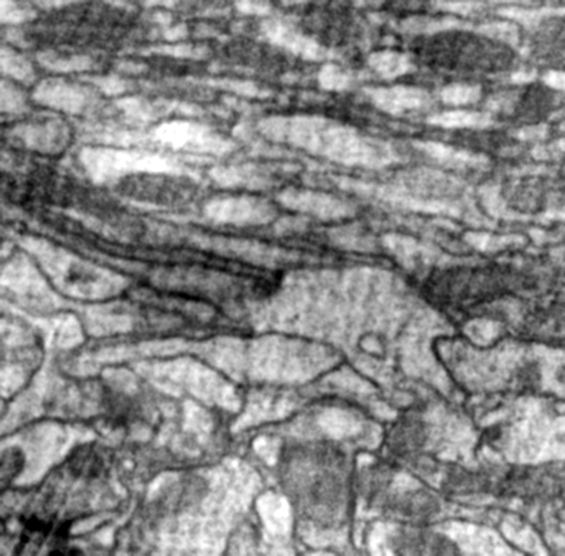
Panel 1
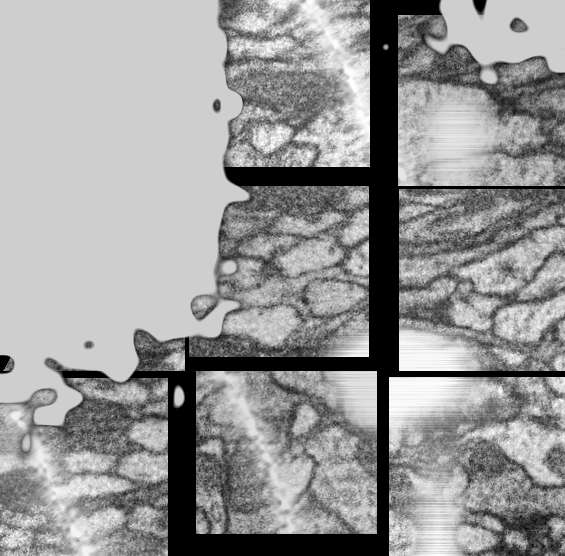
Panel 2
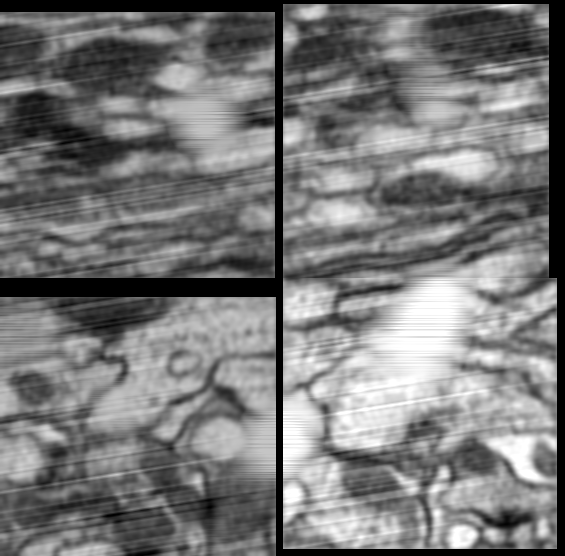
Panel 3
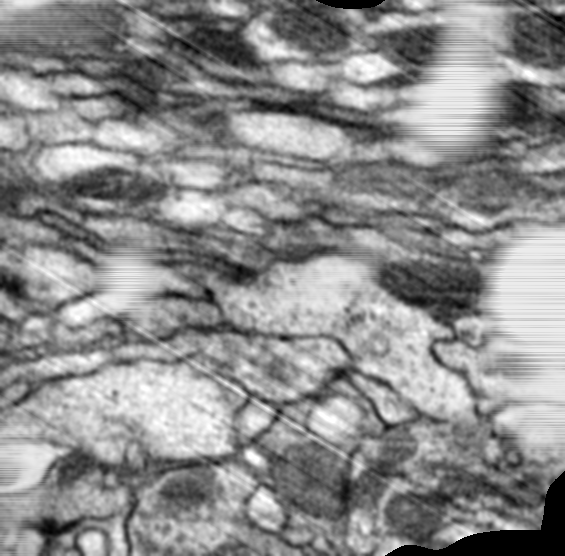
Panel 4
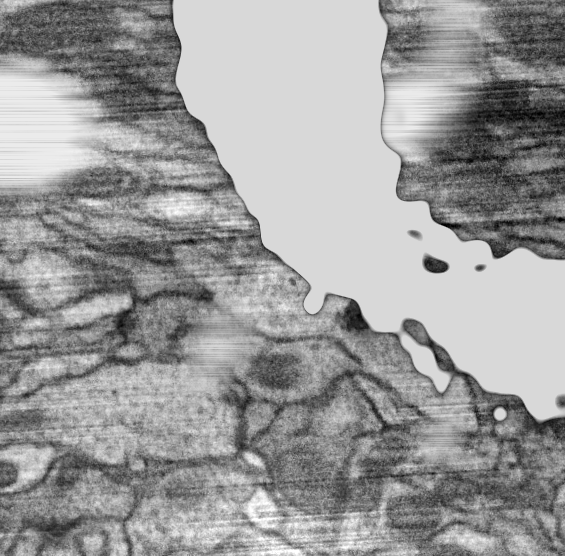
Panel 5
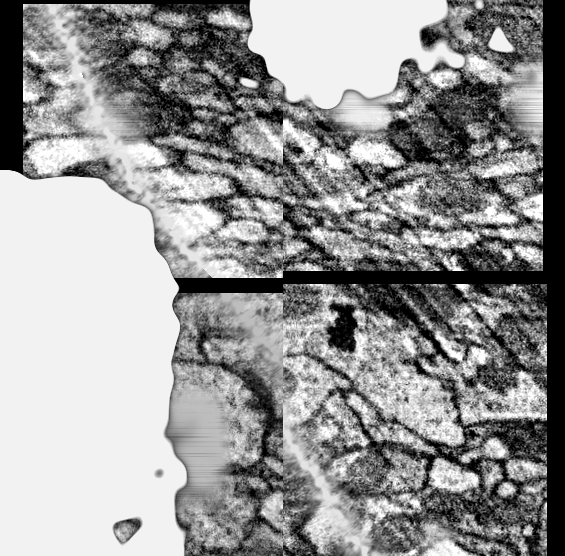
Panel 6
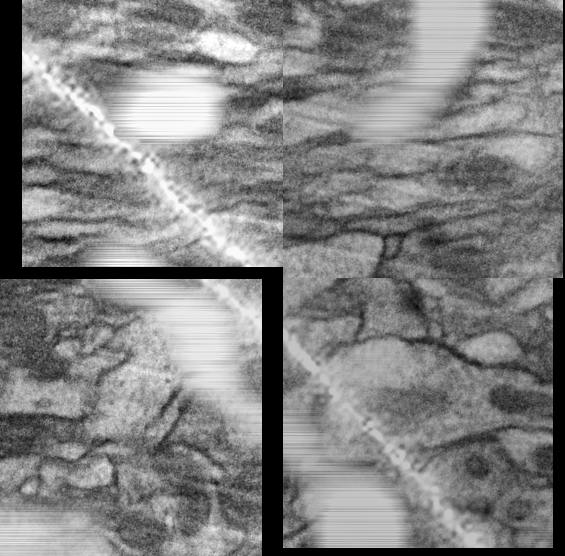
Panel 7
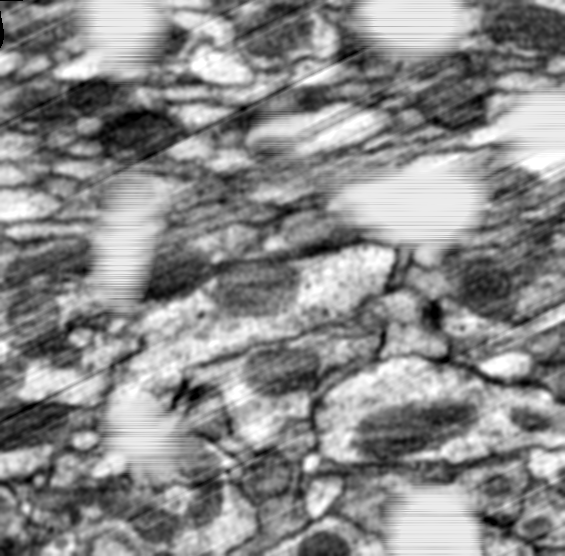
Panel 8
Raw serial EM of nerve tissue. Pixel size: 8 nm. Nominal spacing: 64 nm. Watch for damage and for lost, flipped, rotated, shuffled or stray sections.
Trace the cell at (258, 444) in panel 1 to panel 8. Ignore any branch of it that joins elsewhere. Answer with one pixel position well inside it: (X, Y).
(310, 464)

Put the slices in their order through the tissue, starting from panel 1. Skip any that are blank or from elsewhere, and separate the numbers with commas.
1, 2, 3, 4, 5, 6, 7, 8

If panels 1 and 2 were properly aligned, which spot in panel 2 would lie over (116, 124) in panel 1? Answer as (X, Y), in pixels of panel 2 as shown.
(247, 286)

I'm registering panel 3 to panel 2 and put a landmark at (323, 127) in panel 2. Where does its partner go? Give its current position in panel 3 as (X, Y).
(129, 340)

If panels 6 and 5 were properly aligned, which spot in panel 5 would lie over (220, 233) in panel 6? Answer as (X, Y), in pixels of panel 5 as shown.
(193, 219)

